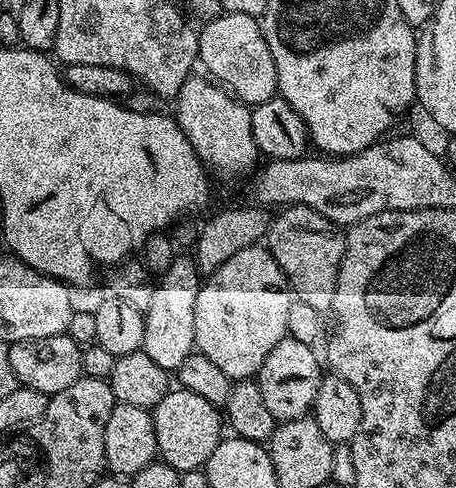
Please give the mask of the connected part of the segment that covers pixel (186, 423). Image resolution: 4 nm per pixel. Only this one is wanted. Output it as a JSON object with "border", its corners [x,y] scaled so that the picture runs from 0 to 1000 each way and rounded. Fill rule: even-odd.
{"border":[[[375,795],[360,811],[360,820],[351,820],[351,828],[338,832],[333,846],[346,939],[368,949],[379,963],[397,967],[445,961],[456,934],[474,926],[474,910],[489,902],[491,857],[480,834],[456,828],[456,820],[447,820],[447,811],[430,811],[430,803]]]}

